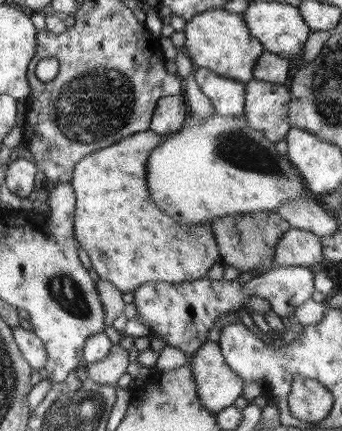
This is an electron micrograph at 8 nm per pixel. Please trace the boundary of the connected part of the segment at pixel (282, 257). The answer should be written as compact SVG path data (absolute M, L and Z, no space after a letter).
M291 226L276 244L276 267L311 267L324 259L320 237L306 229Z

